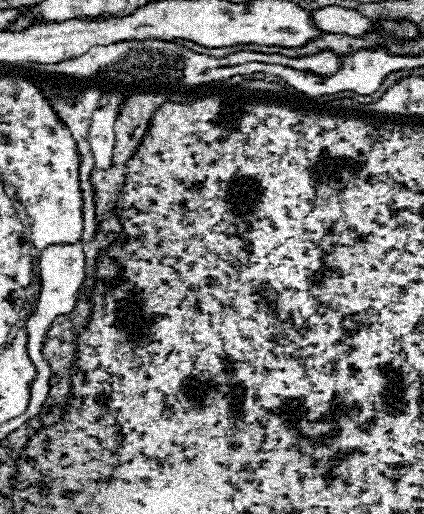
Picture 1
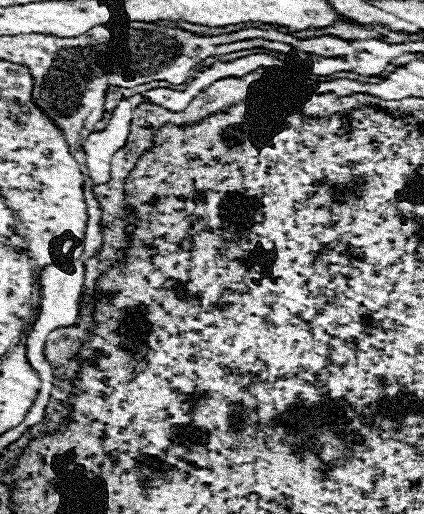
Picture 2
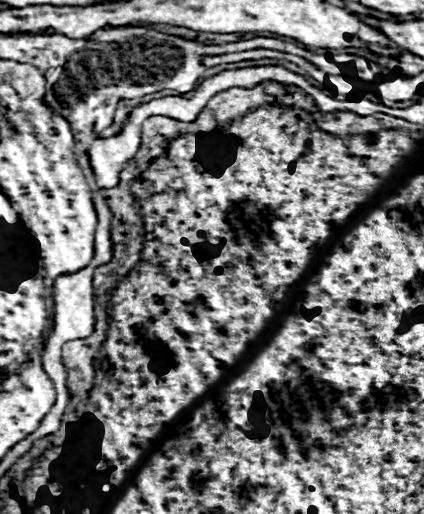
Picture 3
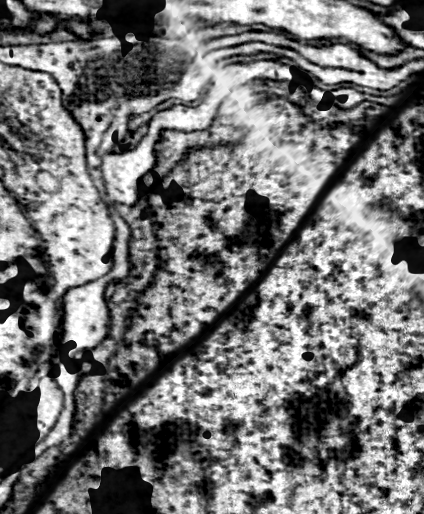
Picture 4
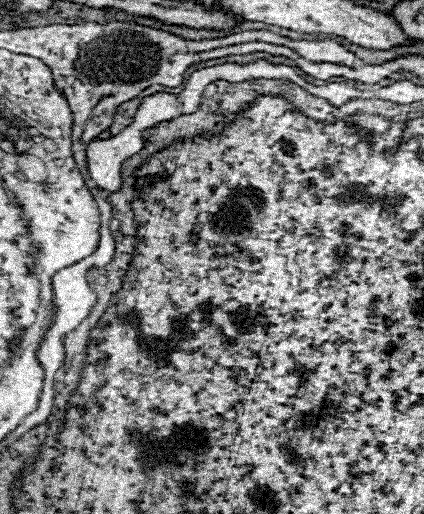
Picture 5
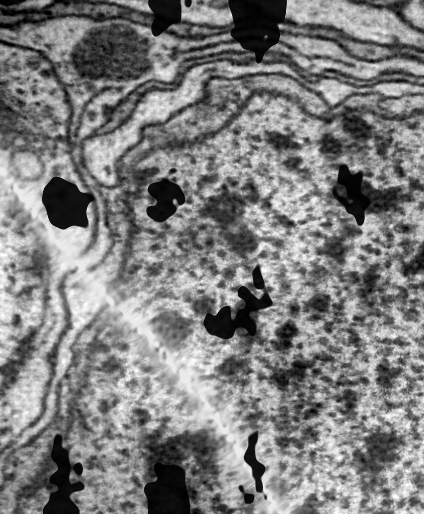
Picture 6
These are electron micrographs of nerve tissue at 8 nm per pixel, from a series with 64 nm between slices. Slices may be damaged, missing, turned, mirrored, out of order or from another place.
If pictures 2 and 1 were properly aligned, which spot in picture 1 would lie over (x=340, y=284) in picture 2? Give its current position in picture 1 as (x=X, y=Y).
(x=342, y=270)

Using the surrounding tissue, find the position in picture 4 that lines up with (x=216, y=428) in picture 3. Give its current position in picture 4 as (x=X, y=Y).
(x=227, y=438)

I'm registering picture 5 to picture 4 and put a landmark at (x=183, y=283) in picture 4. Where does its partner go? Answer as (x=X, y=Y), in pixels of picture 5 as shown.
(x=163, y=264)

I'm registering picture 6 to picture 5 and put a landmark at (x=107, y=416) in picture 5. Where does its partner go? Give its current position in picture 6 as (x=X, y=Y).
(x=112, y=422)

